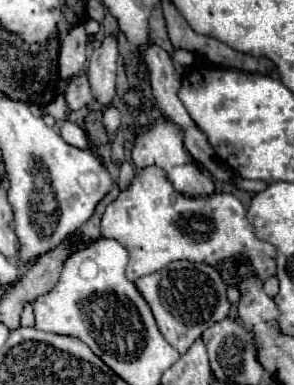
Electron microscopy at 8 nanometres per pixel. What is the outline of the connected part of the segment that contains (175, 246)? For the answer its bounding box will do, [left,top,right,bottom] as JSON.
[102,165,276,287]

